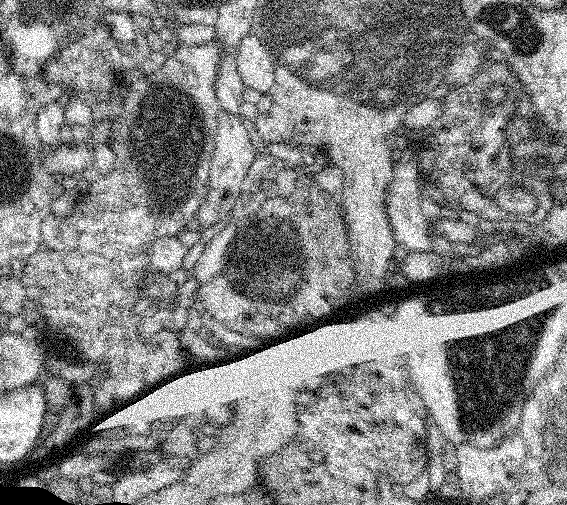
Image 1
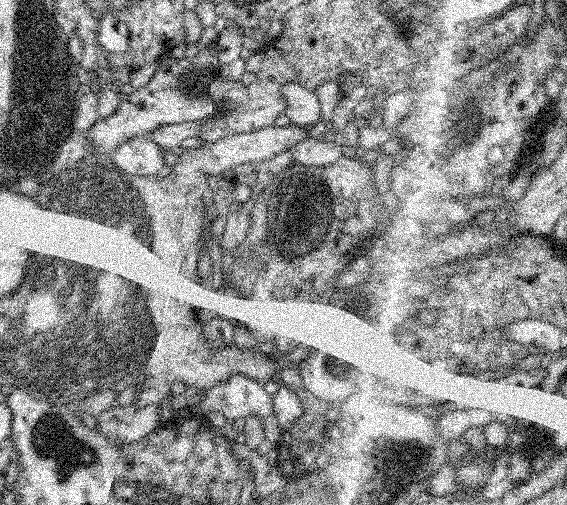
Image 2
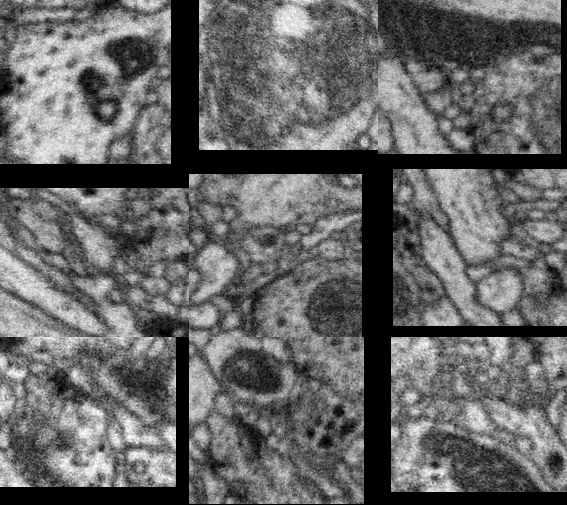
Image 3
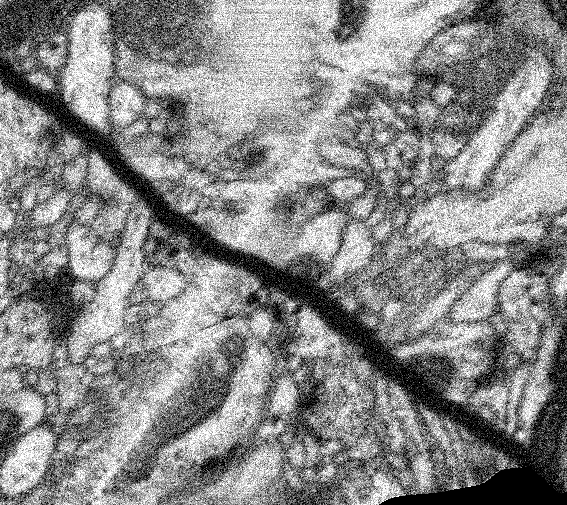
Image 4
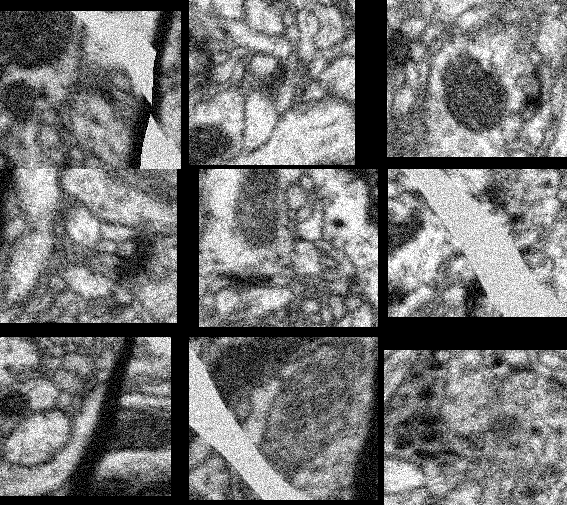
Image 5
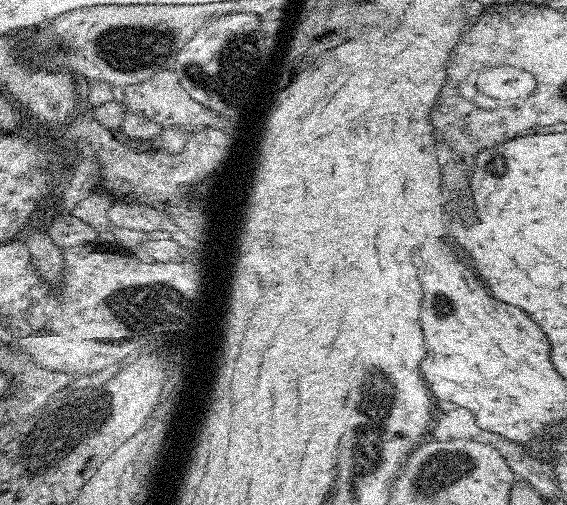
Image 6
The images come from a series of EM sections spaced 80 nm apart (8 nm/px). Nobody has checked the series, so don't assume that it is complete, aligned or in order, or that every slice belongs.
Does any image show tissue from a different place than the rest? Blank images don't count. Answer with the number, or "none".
6

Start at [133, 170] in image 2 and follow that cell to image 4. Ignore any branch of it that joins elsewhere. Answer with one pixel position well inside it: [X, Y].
[127, 105]

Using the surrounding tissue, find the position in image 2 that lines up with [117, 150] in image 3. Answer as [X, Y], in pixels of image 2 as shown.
[127, 484]

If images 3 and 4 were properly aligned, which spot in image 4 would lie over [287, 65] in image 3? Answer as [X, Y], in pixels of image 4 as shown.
[217, 27]

